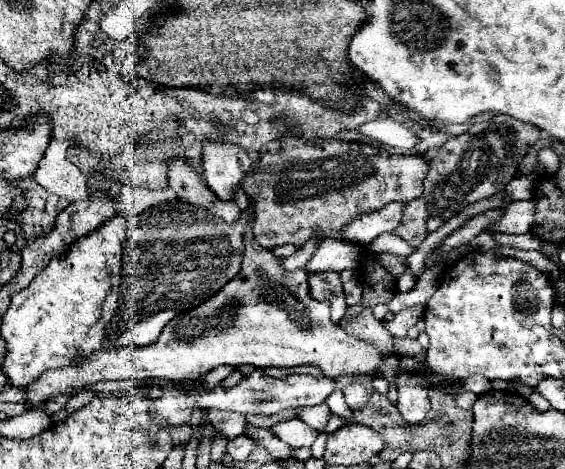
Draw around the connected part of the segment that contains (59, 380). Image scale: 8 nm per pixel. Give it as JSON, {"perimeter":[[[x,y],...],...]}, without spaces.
{"perimeter":[[[244,240],[244,262],[236,278],[198,308],[172,318],[152,346],[96,350],[74,366],[48,370],[26,386],[24,404],[34,410],[60,394],[72,396],[102,380],[198,380],[220,364],[250,364],[254,368],[292,368],[308,364],[320,368],[328,378],[338,378],[342,374],[380,374],[390,386],[398,386],[396,374],[406,370],[418,374],[424,386],[436,388],[442,394],[450,394],[448,388],[464,384],[460,378],[432,380],[426,362],[394,352],[382,356],[374,344],[346,334],[330,320],[328,302],[318,302],[310,296],[306,280],[308,276],[302,268],[286,272],[282,268],[282,258],[264,250],[256,240]]]}

